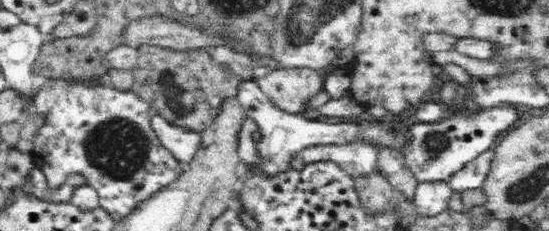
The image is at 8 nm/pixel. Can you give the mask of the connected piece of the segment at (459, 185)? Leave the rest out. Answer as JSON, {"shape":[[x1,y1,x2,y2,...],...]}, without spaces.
{"shape":[[485,151,469,164,465,164,463,169,454,173,447,181,453,191,465,191,465,189,478,189,485,181,489,171,491,161,493,161,493,151]]}

